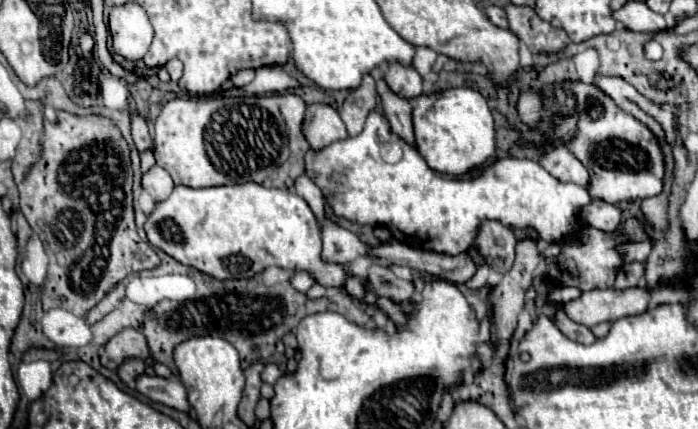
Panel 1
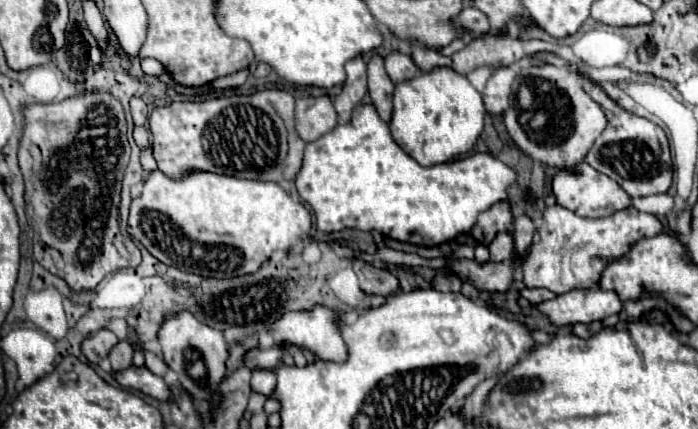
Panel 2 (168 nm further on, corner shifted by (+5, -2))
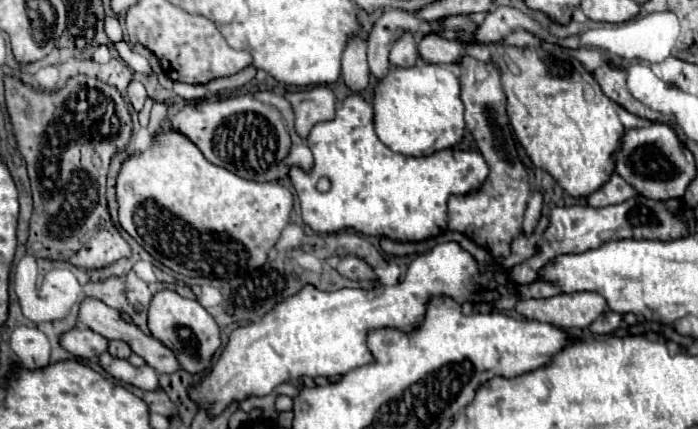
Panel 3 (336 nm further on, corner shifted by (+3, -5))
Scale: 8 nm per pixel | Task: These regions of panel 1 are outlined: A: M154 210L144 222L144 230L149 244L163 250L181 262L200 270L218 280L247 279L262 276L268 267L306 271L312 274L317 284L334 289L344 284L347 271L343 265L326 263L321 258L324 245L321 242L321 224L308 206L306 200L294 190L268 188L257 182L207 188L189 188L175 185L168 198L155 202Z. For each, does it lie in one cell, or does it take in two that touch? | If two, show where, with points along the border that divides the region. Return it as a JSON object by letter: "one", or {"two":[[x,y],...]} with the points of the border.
{"A":"one"}

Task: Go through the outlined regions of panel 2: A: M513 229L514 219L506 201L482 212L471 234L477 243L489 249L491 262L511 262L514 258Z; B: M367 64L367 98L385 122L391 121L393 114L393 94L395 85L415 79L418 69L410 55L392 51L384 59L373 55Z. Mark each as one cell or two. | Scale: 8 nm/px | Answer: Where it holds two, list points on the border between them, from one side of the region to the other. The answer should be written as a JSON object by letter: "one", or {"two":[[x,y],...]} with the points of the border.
{"A":{"two":[[510,232],[499,231],[487,246]]},"B":{"two":[[384,59],[383,67],[386,75],[395,84]]}}

